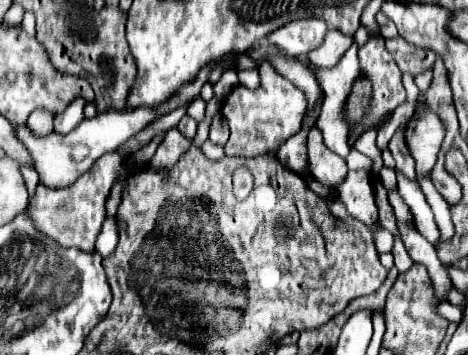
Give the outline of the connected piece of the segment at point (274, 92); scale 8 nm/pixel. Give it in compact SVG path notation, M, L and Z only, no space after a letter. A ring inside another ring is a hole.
M263 63L261 69L261 87L251 91L243 85L237 85L223 101L221 115L227 119L231 137L225 145L227 155L255 157L269 151L277 151L283 141L299 131L301 119L307 111L307 97L297 89L289 79L279 75L271 63Z

